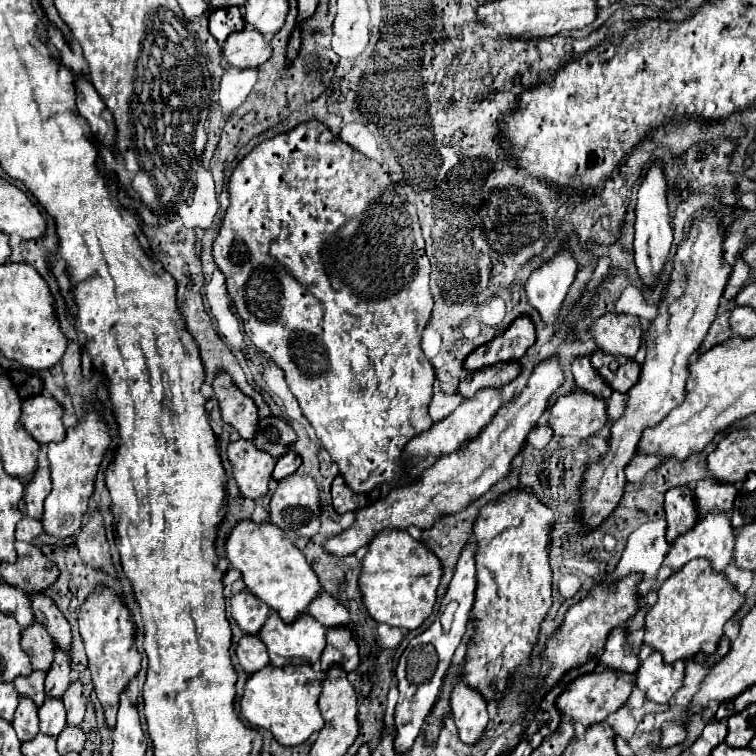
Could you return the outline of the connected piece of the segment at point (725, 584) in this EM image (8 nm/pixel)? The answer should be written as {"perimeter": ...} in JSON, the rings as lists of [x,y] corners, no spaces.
{"perimeter":[[[697,558],[671,574],[657,590],[659,600],[645,618],[645,644],[651,644],[671,664],[685,660],[697,652],[715,652],[723,636],[723,626],[745,604],[745,596],[739,594],[723,572],[715,572],[707,558]]]}

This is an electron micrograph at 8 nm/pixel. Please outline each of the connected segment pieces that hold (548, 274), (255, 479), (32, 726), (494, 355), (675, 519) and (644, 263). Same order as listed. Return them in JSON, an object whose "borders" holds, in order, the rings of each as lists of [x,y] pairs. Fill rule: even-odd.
{"borders":[[[[561,242],[561,250],[555,254],[555,258],[531,272],[525,290],[531,306],[539,310],[545,324],[553,324],[557,320],[563,298],[575,280],[575,274],[577,262],[565,242]]],[[[251,440],[231,442],[227,454],[233,464],[233,474],[241,494],[251,500],[265,496],[269,492],[269,480],[275,468],[275,460],[267,456],[267,452],[257,450]]],[[[19,698],[19,706],[15,712],[13,728],[21,742],[29,742],[39,734],[39,720],[37,720],[37,706],[31,698]]],[[[527,314],[519,316],[501,336],[495,336],[491,342],[479,346],[467,358],[467,370],[485,368],[487,364],[519,360],[529,346],[535,344],[535,324]]],[[[689,486],[671,488],[665,496],[665,514],[667,514],[667,542],[671,544],[681,532],[691,530],[697,520],[699,512],[695,508],[695,494]]],[[[657,160],[651,164],[645,180],[639,186],[637,194],[637,220],[635,220],[635,264],[639,270],[639,276],[647,286],[655,282],[659,272],[665,266],[665,260],[669,256],[669,248],[673,242],[673,228],[669,222],[669,206],[667,206],[667,180],[663,174],[663,162]]]]}

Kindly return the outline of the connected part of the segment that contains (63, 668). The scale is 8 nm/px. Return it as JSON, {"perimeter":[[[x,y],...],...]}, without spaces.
{"perimeter":[[[59,648],[55,650],[55,664],[51,666],[51,672],[47,672],[47,680],[45,680],[45,694],[49,698],[63,698],[67,686],[71,684],[69,680],[69,656],[65,656],[65,652],[59,652]]]}

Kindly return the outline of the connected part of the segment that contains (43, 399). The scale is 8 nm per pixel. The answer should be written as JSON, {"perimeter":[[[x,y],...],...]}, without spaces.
{"perimeter":[[[39,394],[23,402],[21,424],[39,444],[61,442],[65,438],[65,426],[61,418],[63,406],[51,396]]]}

